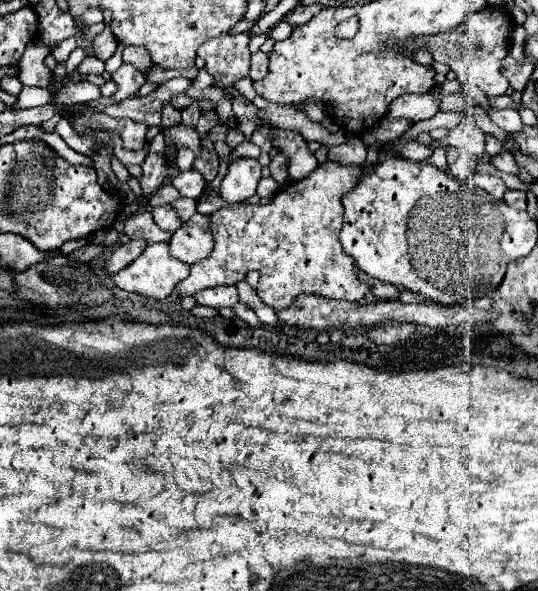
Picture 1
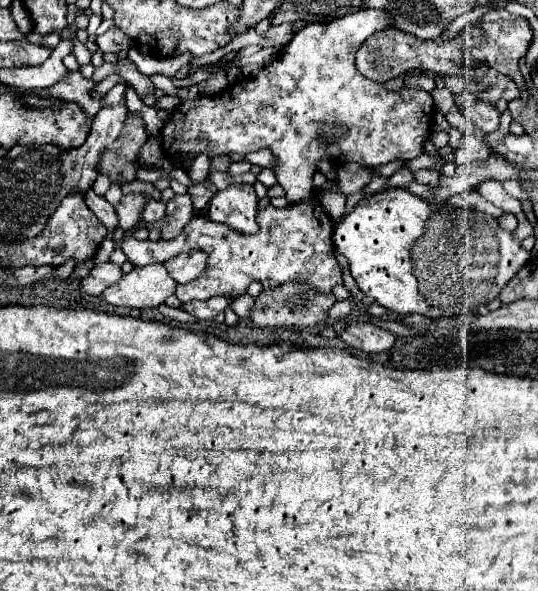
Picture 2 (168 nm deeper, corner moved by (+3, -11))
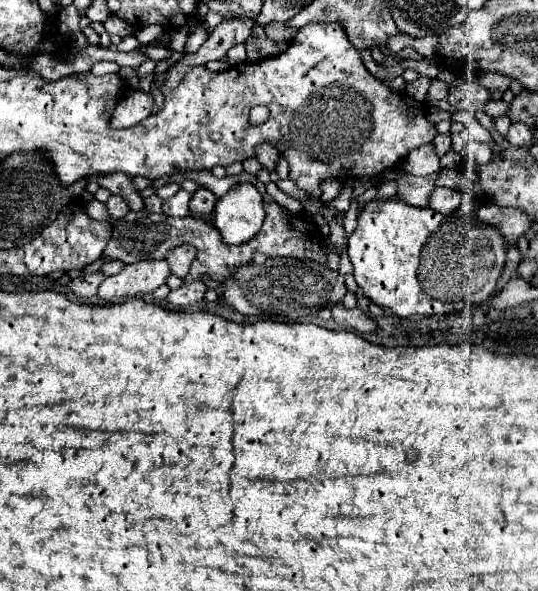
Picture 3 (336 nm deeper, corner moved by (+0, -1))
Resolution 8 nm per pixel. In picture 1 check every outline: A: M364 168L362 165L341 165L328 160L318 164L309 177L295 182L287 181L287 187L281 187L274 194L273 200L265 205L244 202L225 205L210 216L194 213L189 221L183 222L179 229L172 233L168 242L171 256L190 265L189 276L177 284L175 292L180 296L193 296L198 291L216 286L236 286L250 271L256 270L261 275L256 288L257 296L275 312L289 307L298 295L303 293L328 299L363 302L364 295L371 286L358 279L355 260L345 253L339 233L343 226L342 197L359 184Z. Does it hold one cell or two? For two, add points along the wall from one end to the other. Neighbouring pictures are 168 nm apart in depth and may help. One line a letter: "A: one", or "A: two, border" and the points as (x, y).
A: two, border (210, 216), (208, 222), (213, 248), (204, 259), (190, 266)

